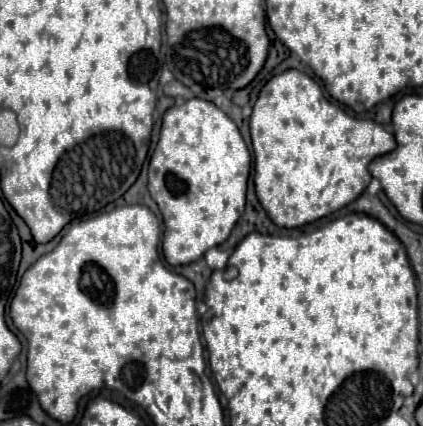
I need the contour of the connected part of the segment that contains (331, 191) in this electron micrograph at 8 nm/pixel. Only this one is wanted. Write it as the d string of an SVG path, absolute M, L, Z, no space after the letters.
M285 70L261 88L249 126L255 150L255 192L269 218L281 228L305 226L357 200L373 178L369 164L397 148L393 134L383 125L349 116L323 96L311 76L299 70Z

